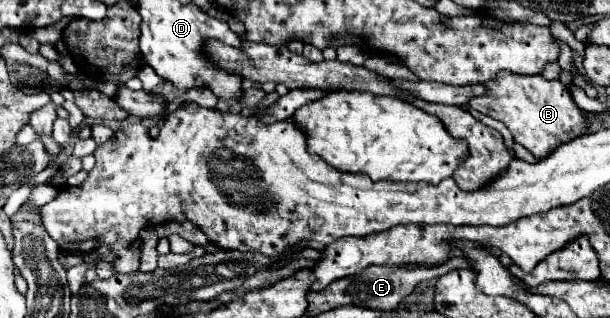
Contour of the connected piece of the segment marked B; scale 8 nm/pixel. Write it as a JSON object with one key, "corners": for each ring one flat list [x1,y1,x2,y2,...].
{"corners":[[498,73,498,79,486,83,490,91,478,99,472,99,468,105,476,111,502,121,514,135,514,139,526,147,536,159,546,157,552,149,576,139,578,135,586,135,590,129,590,121,586,113,574,103,568,87,562,81,548,81,542,75,514,75,514,73]]}

